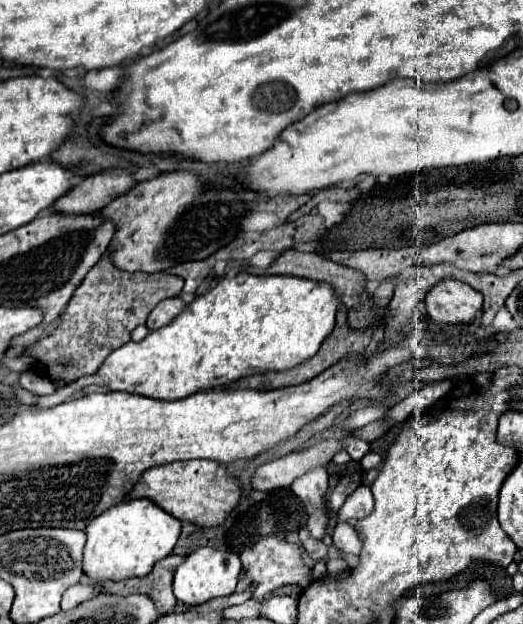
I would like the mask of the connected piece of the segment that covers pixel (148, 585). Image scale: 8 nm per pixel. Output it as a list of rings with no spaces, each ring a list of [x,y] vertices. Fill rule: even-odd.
[[[168,555],[166,559],[158,561],[150,575],[146,577],[132,577],[120,583],[110,583],[110,581],[100,581],[102,593],[112,593],[112,595],[130,595],[130,593],[146,593],[158,601],[158,607],[162,605],[174,605],[176,597],[172,593],[172,575],[174,569],[184,561],[182,555]]]

